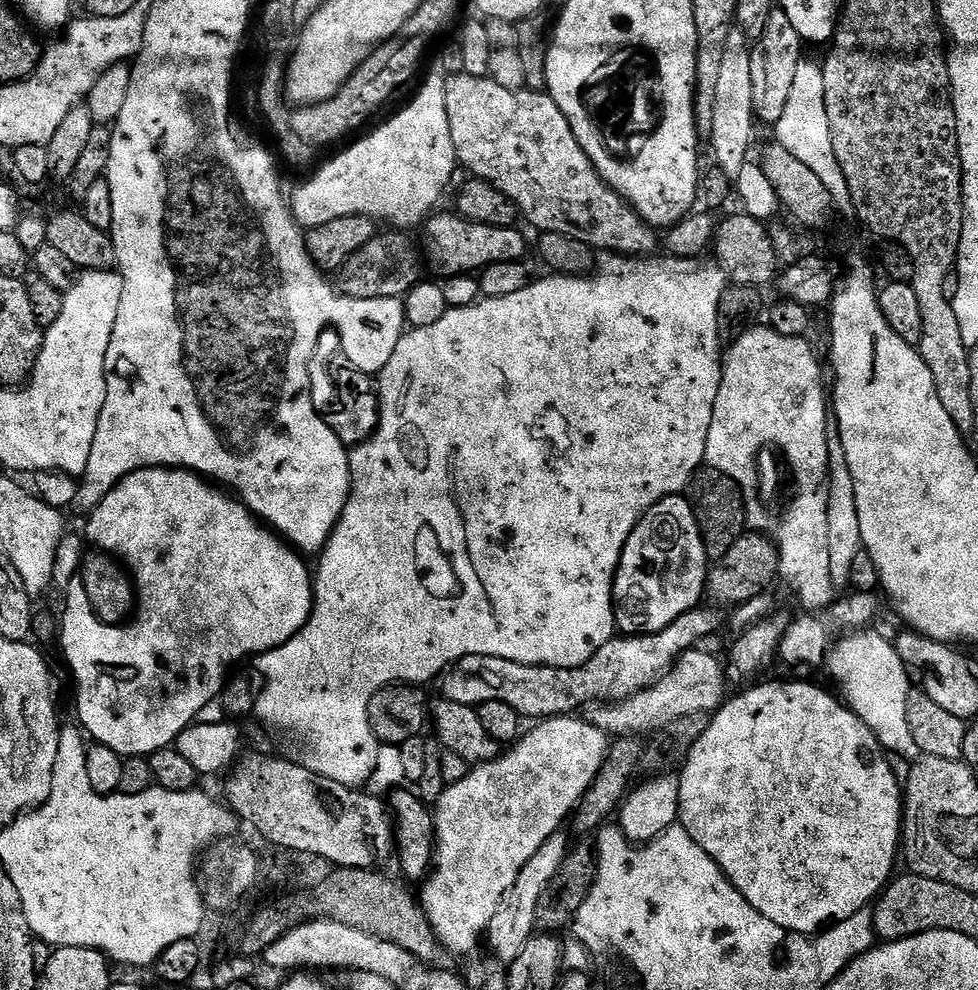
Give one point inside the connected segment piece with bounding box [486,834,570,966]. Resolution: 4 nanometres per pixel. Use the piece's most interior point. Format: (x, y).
(514, 922)

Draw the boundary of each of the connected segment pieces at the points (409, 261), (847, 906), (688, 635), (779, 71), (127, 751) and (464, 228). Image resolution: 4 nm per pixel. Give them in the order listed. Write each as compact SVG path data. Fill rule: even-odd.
M388 230L392 232L381 231L374 239L362 246L362 250L358 250L358 254L354 254L349 260L338 270L340 276L340 284L338 288L341 293L350 298L358 298L359 300L369 300L370 298L390 298L391 296L399 296L401 298L408 295L408 292L415 284L421 283L420 276L420 256L422 260L422 252L410 237L404 236L403 231Z
M784 680L781 684L764 683L757 683L741 691L744 693L733 700L731 697L709 719L706 734L702 734L702 738L694 742L688 759L678 772L678 824L688 831L690 838L694 838L698 846L702 846L702 850L706 850L706 854L710 854L710 858L714 858L732 887L738 890L738 894L742 894L742 898L746 898L746 902L750 902L750 906L754 906L754 910L758 910L758 914L762 914L770 922L778 922L778 926L782 926L785 933L815 934L825 926L837 924L865 911L893 879L892 867L896 860L898 864L898 853L902 848L902 784L901 781L896 781L896 772L888 765L889 757L874 738L870 726L866 726L866 722L862 722L862 718L852 713L852 709L837 699L831 691L828 693L816 684L803 684L800 680Z
M697 606L686 614L674 618L670 626L661 632L647 632L645 636L630 636L627 634L617 634L613 636L594 658L582 662L582 666L577 668L555 668L545 664L523 664L522 662L510 662L506 658L494 658L486 654L470 654L455 660L452 664L443 669L439 677L438 685L442 692L441 697L448 701L480 707L486 702L505 702L506 705L514 708L523 719L534 718L533 720L548 719L551 716L573 715L586 707L596 703L612 703L614 701L625 700L642 689L649 688L655 684L660 677L665 676L670 671L676 659L684 652L695 648L697 642L707 636L717 635L720 628L720 612L716 608L704 608Z
M775 8L770 14L770 21L760 40L755 41L751 52L750 72L754 87L754 106L757 119L764 125L775 126L787 116L796 89L797 70L803 63L804 41L786 17L786 12Z
M143 468L122 478L118 486L114 486L114 490L110 490L110 494L102 498L99 506L92 509L87 520L88 540L92 543L91 547L106 552L123 563L134 581L138 603L134 609L134 619L127 626L103 624L92 613L90 598L86 598L84 588L73 586L67 589L68 601L64 604L64 625L59 625L58 640L60 636L60 644L64 647L64 660L72 667L72 676L76 679L76 712L80 715L78 724L87 735L88 732L92 735L91 739L95 743L110 746L110 750L114 750L119 756L148 758L153 752L173 747L176 739L186 729L193 727L197 719L195 716L212 699L215 701L223 693L230 676L228 667L231 664L238 663L243 656L256 658L290 642L290 638L294 638L294 634L298 634L302 626L306 626L312 613L314 576L310 568L304 565L305 557L291 544L281 539L271 528L257 520L245 504L241 504L227 491L213 486L205 477L197 476L194 472L187 472L185 468Z
M459 214L452 216L427 217L424 228L424 244L426 256L432 259L432 264L445 277L476 274L486 266L494 263L523 261L528 252L528 244L519 232L519 227L495 228L485 224L475 224L473 220L465 220ZM428 247L428 252L427 248Z

